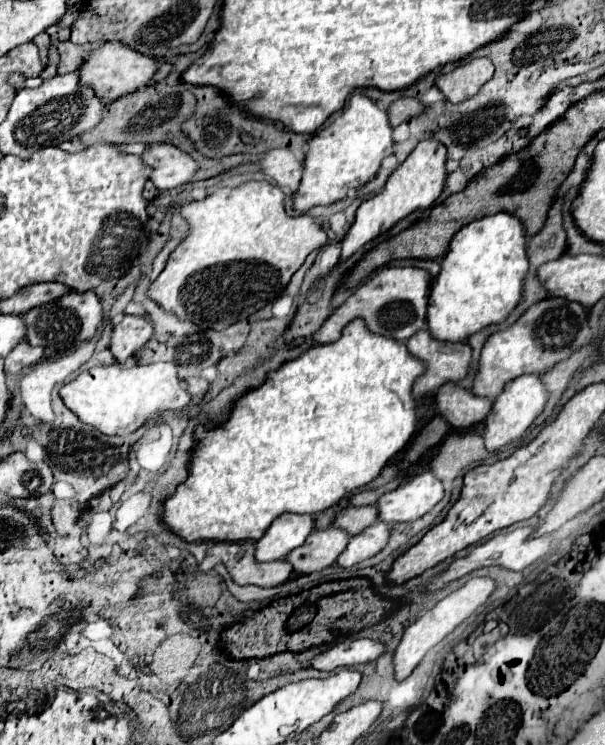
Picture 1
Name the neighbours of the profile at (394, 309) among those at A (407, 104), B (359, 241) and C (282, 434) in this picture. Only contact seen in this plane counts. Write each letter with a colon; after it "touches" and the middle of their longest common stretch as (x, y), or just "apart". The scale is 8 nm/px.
A: apart
B: apart
C: touches (369, 330)

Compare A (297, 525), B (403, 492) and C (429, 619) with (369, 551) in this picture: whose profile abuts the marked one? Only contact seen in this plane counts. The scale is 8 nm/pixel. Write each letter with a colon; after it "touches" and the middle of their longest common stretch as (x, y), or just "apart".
A: apart
B: touches (386, 521)
C: apart

